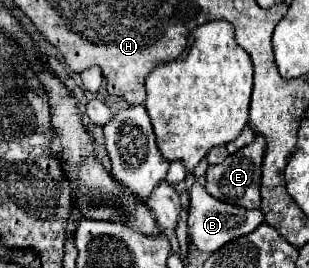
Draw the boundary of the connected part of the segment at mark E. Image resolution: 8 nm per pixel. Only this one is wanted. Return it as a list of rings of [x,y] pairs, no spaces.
[[[257,136],[253,140],[253,144],[241,148],[239,152],[235,152],[233,156],[227,156],[221,164],[217,166],[209,166],[207,174],[205,174],[205,190],[215,196],[221,202],[227,204],[235,204],[235,206],[245,206],[245,208],[259,208],[261,206],[261,196],[259,196],[259,188],[261,188],[261,160],[263,160],[263,152],[265,152],[265,140],[261,136]]]

